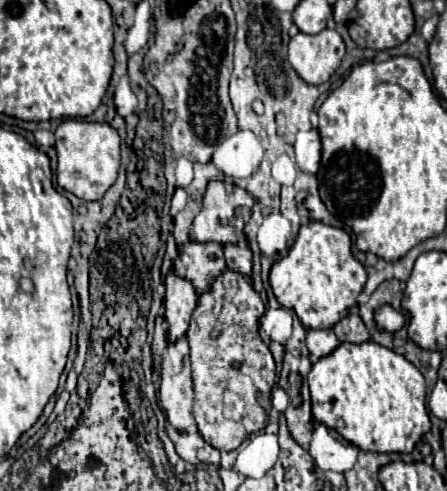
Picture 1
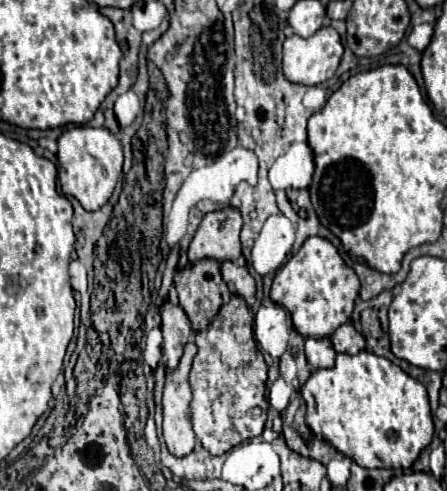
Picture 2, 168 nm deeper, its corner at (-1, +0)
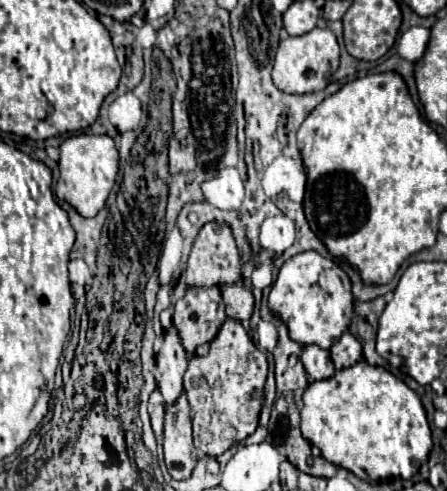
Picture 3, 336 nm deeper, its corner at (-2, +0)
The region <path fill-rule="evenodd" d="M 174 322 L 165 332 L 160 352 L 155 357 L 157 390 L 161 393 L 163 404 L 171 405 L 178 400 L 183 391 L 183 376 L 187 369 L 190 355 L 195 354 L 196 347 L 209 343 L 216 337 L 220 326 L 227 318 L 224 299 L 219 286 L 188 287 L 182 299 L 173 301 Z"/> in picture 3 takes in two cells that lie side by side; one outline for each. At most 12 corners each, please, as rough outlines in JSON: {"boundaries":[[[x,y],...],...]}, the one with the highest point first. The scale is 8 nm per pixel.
{"boundaries":[[[217,285],[188,287],[172,321],[189,355],[227,318]],[[174,324],[155,357],[163,404],[177,401],[190,355]]]}

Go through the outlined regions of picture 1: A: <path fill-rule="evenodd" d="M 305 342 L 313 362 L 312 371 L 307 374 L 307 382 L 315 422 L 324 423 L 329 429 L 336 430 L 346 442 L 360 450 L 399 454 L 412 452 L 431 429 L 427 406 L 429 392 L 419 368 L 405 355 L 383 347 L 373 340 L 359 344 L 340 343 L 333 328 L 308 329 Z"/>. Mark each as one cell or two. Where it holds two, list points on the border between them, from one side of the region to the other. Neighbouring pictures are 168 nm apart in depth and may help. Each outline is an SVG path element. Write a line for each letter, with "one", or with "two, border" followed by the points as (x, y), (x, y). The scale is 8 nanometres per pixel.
A: two, border (341, 343), (327, 354), (313, 362)

